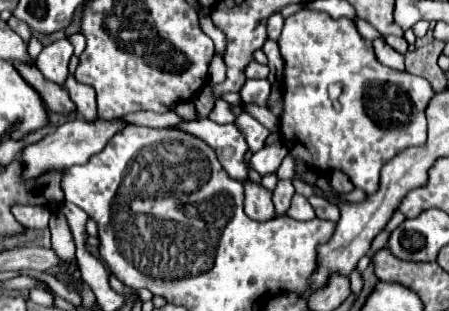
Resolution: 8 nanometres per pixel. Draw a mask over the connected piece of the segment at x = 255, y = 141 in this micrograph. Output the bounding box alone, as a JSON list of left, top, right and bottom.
[238,113,268,153]

